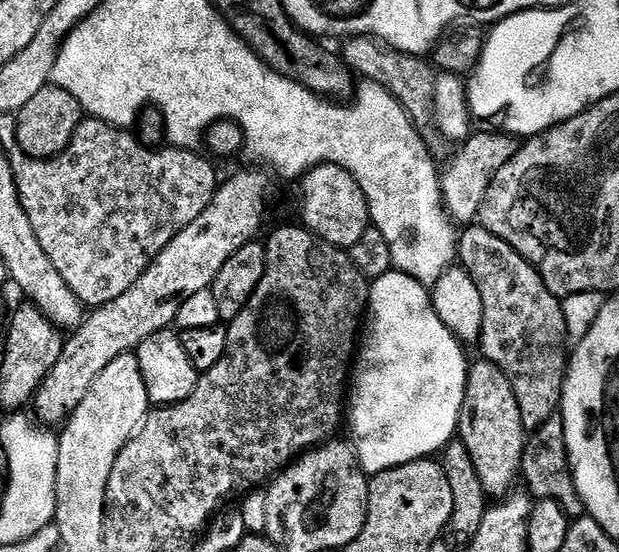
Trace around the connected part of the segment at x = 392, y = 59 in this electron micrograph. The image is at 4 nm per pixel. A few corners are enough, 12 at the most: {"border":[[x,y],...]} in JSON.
{"border":[[349,38],[348,69],[391,91],[417,127],[433,121],[427,61]]}

